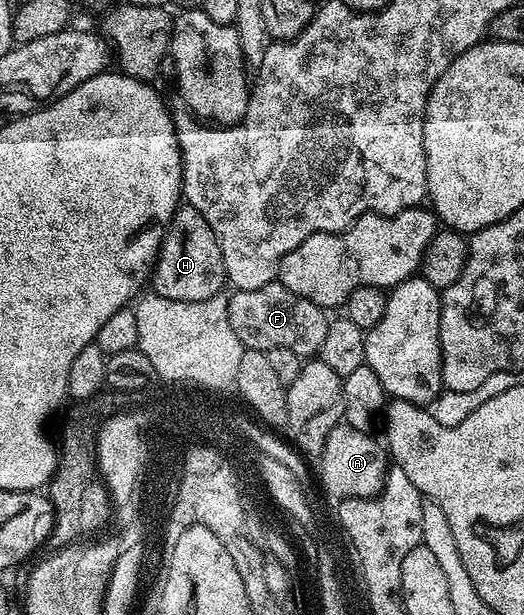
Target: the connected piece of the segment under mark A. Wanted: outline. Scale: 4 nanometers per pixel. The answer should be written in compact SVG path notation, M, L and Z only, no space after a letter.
M346 421L338 423L329 433L322 454L318 456L321 487L330 487L344 497L372 499L383 488L389 470L389 455L384 444L375 440L374 434L353 429Z

